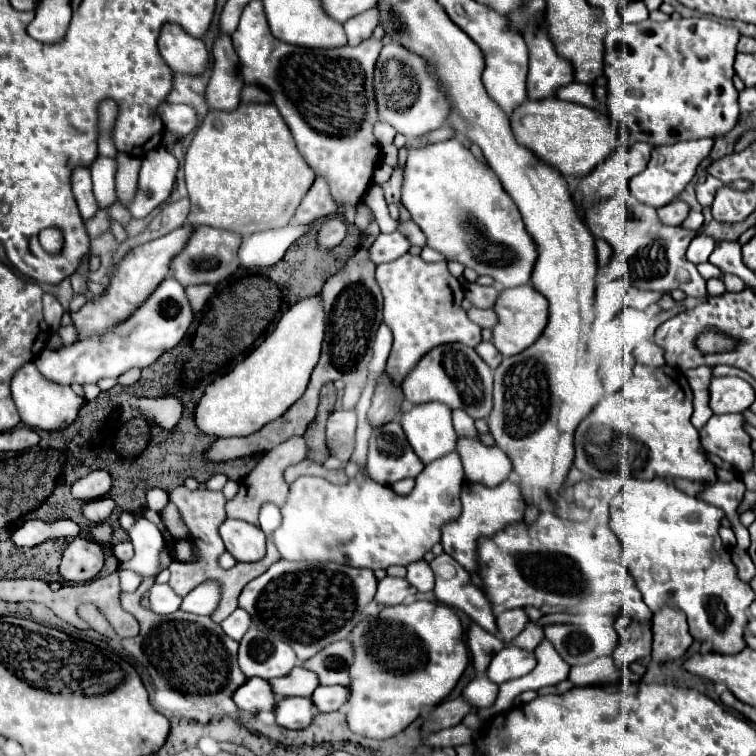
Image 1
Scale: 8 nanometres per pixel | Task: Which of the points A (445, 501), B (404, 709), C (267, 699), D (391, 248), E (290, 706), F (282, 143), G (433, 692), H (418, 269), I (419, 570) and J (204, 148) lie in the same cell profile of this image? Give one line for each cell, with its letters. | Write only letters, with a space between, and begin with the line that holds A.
A
B G
C
D
E
F J
H
I

